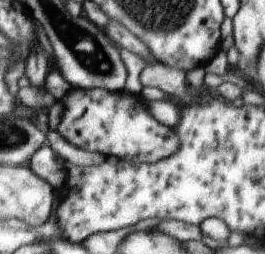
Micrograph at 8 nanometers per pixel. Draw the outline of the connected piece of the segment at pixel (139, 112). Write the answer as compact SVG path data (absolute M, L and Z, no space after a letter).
M96 88L93 90L83 90L83 89L73 89L70 92L70 95L65 97L63 101L59 101L65 103L65 112L63 113L63 118L61 119L61 124L57 131L73 146L81 148L82 150L88 152L97 152L102 154L107 158L111 158L113 160L125 160L133 164L149 164L149 163L156 163L164 158L169 158L173 153L177 152L177 149L180 147L180 140L177 138L176 132L173 128L166 127L164 124L158 123L149 113L147 109L147 104L143 103L144 99L142 97L131 98L127 96L124 92L111 92L109 91Z

